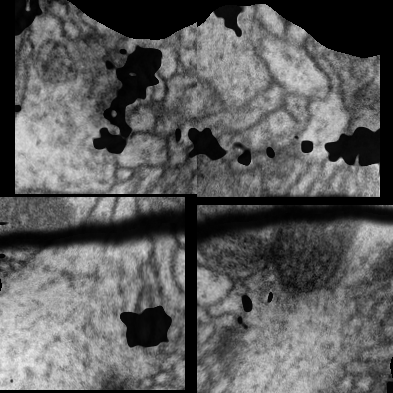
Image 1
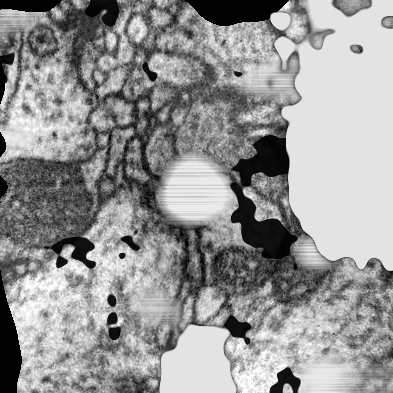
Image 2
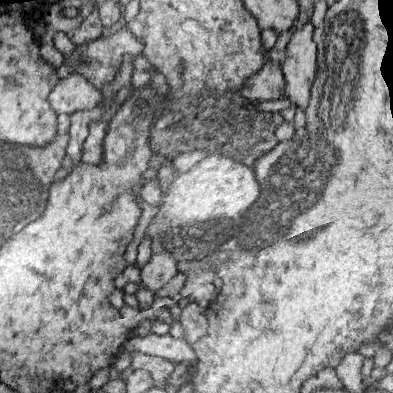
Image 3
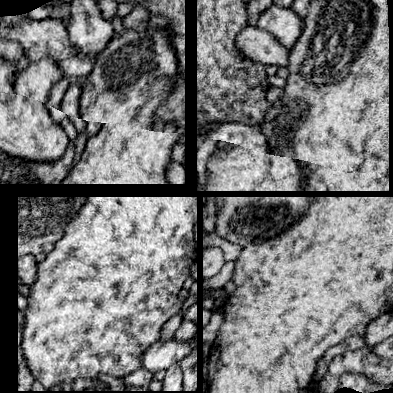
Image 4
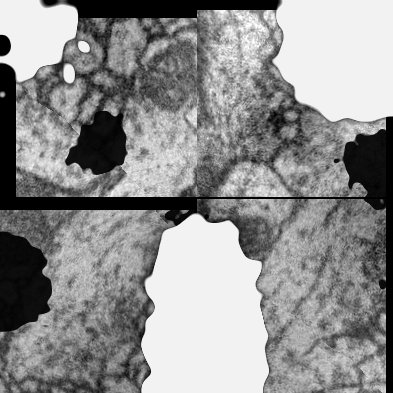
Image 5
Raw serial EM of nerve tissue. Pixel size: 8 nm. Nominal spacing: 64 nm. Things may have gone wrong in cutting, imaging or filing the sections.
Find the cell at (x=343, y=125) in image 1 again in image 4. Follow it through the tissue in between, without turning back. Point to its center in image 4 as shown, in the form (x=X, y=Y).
(x=284, y=24)

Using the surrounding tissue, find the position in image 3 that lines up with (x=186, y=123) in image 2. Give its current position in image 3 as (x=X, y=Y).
(x=159, y=109)

